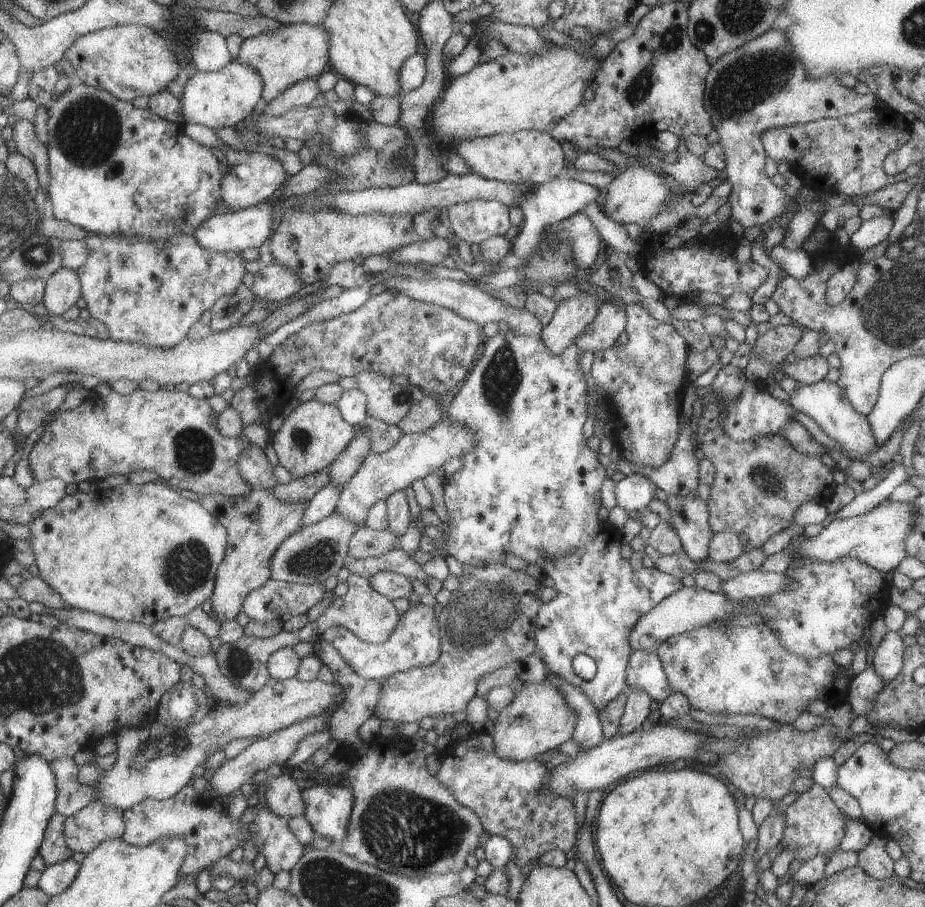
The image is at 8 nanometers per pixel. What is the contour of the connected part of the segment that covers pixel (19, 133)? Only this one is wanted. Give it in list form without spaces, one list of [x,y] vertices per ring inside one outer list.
[[[26,119],[18,120],[14,124],[12,140],[17,152],[24,154],[36,164],[43,193],[48,198],[48,186],[51,182],[50,148],[39,140],[34,123],[31,124]]]

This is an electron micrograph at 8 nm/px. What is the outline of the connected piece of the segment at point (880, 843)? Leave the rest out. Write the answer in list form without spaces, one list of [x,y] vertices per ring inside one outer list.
[[[873,835],[857,853],[856,866],[877,880],[888,879],[892,874],[894,860],[886,852],[887,838]]]

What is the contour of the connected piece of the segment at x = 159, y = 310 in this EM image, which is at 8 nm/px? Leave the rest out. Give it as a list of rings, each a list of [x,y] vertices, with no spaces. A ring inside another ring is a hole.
[[[94,235],[87,236],[85,241],[91,250],[89,260],[78,268],[79,276],[82,280],[82,298],[86,302],[87,309],[93,318],[103,322],[110,334],[111,338],[118,341],[129,341],[134,343],[143,343],[151,345],[152,347],[171,348],[175,346],[181,339],[185,339],[185,334],[189,330],[189,326],[199,318],[201,312],[210,309],[215,300],[221,298],[223,295],[230,295],[237,291],[241,282],[241,276],[245,274],[245,260],[239,254],[231,251],[212,251],[211,249],[204,249],[193,235],[171,235],[170,239],[159,239],[158,241],[150,241],[145,237],[126,237],[125,235]]]

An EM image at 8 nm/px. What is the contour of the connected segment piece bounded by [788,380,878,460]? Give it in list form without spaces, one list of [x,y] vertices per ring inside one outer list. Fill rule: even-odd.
[[[821,380],[810,385],[798,383],[793,392],[789,394],[788,403],[801,416],[809,416],[811,420],[814,420],[815,424],[831,440],[835,440],[841,446],[842,452],[851,455],[851,460],[860,460],[862,456],[878,448],[867,417],[854,409],[854,406],[847,400],[845,391],[841,390],[836,382]]]

